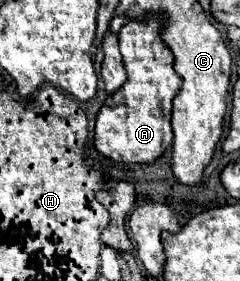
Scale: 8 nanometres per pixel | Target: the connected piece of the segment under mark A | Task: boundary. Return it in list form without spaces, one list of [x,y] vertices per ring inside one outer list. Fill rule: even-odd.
[[[129,20],[119,30],[119,48],[127,70],[127,82],[121,90],[109,94],[97,114],[93,144],[105,158],[123,164],[147,164],[157,160],[171,144],[171,104],[181,88],[179,74],[173,72],[173,54],[159,38],[159,20]]]

